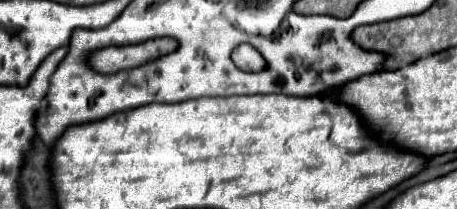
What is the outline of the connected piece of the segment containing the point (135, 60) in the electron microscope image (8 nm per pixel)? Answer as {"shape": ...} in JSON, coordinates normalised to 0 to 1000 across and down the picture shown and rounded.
{"shape":[[[344,182],[344,191],[287,211],[287,220],[239,220],[239,230],[212,239],[199,268],[199,316],[221,354],[252,354],[260,335],[295,325],[295,316],[309,316],[313,297],[370,258],[383,230],[387,230],[387,201],[374,182]]]}

